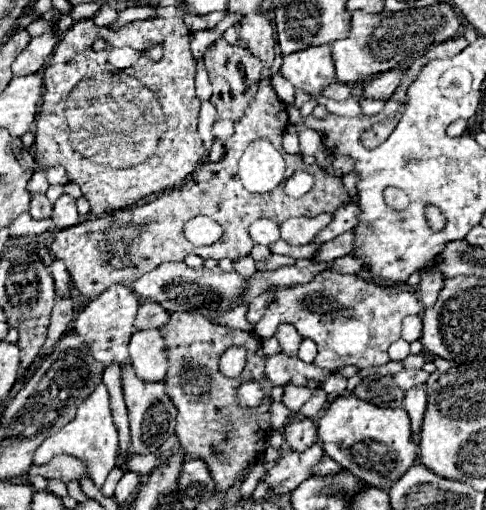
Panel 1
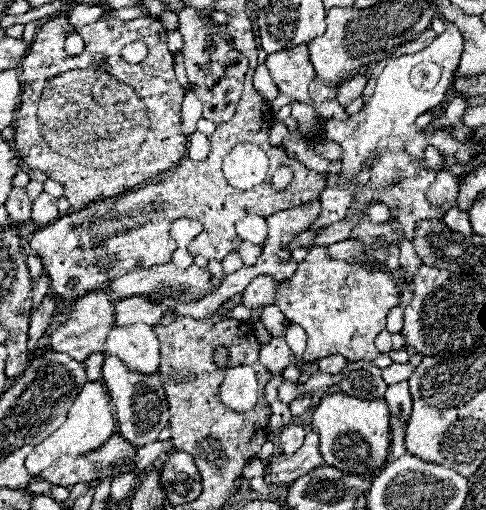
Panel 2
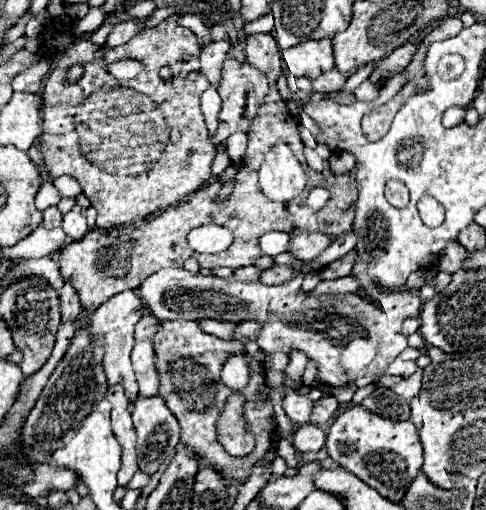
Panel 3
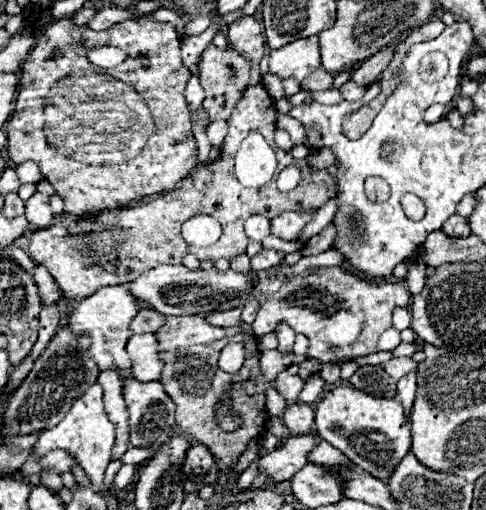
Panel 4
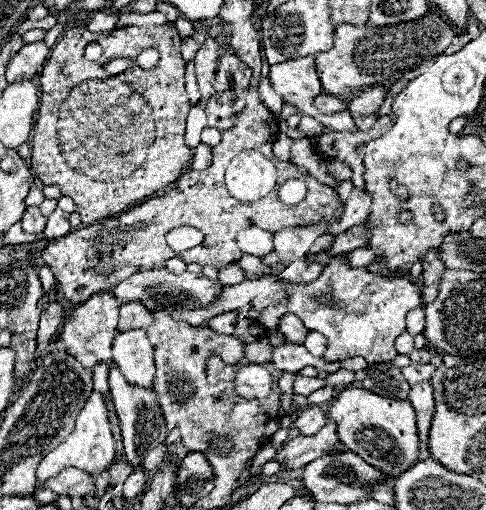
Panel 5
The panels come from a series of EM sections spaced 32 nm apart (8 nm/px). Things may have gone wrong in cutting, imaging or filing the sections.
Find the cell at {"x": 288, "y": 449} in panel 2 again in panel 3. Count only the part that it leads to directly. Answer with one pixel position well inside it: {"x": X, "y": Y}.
{"x": 310, "y": 438}

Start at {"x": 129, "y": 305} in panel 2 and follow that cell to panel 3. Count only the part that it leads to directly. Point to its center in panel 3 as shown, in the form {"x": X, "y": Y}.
{"x": 147, "y": 328}

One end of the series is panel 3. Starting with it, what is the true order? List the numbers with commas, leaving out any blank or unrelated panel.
3, 4, 1, 5, 2

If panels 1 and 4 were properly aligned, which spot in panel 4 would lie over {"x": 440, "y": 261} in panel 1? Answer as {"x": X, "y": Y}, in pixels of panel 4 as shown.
{"x": 421, "y": 249}

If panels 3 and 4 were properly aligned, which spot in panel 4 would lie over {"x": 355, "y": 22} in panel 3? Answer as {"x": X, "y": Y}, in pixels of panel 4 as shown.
{"x": 342, "y": 20}

